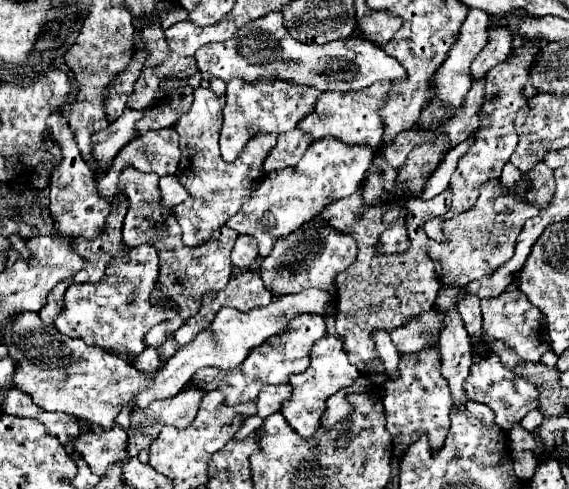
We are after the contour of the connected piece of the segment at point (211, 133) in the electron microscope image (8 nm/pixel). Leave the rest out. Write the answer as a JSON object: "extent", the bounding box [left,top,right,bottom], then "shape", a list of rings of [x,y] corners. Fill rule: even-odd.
{"extent":[174,86,276,246],"shape":[[[202,86],[194,88],[194,102],[186,112],[186,116],[182,116],[176,126],[182,150],[178,178],[194,196],[174,206],[174,214],[182,228],[182,242],[186,246],[200,246],[206,240],[210,240],[214,230],[224,226],[228,218],[232,218],[234,212],[242,208],[242,204],[250,202],[252,192],[262,180],[262,164],[270,148],[276,144],[276,136],[256,136],[254,140],[250,140],[250,144],[246,144],[238,160],[226,164],[218,150],[220,126],[222,126],[222,98],[216,98],[210,90]]]}

